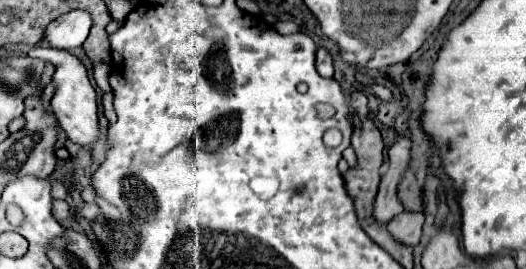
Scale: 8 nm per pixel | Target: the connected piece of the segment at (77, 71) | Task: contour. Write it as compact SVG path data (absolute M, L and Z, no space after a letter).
M33 48L29 50L31 58L43 58L51 64L55 64L55 84L57 90L51 98L51 110L57 116L59 126L67 132L69 140L73 140L79 146L91 146L99 140L99 116L97 116L97 92L91 86L89 78L87 78L87 70L85 66L69 52L65 50L57 50L57 48Z

